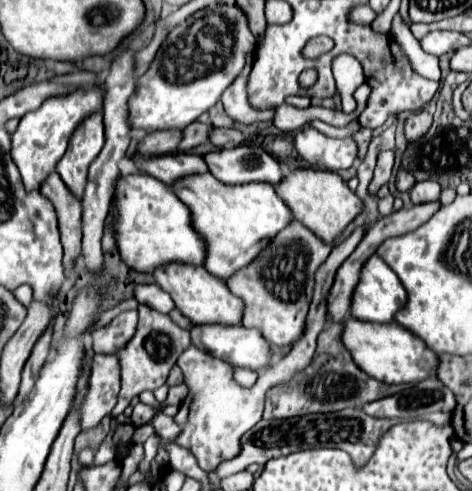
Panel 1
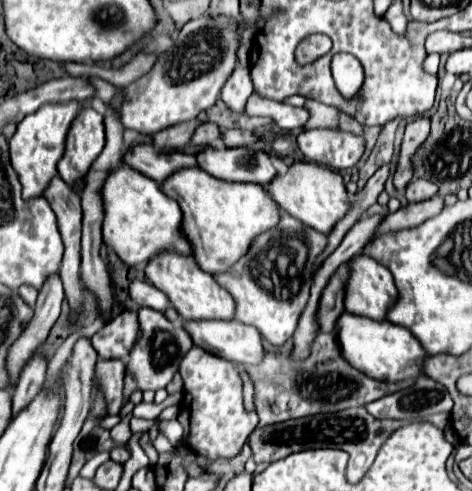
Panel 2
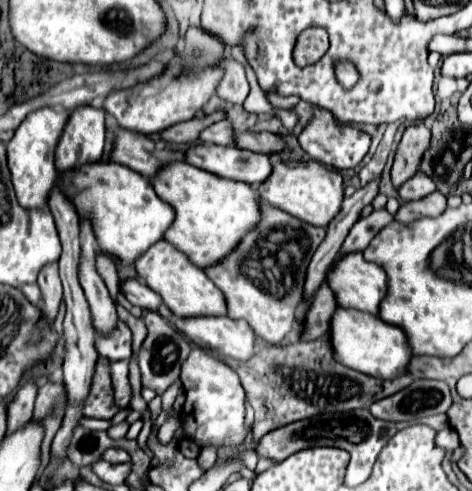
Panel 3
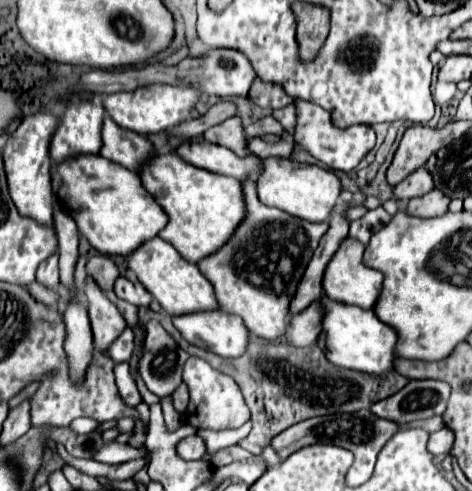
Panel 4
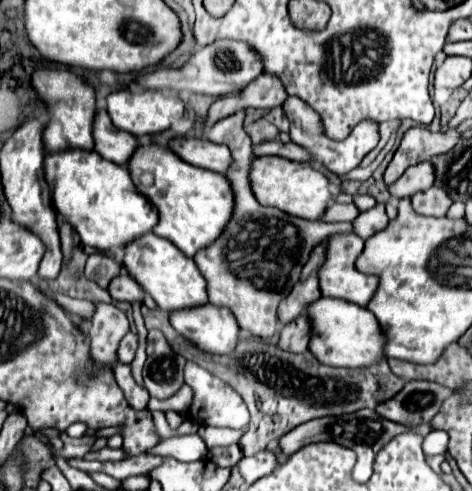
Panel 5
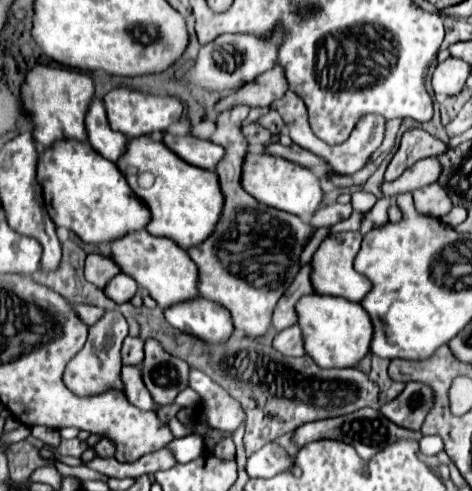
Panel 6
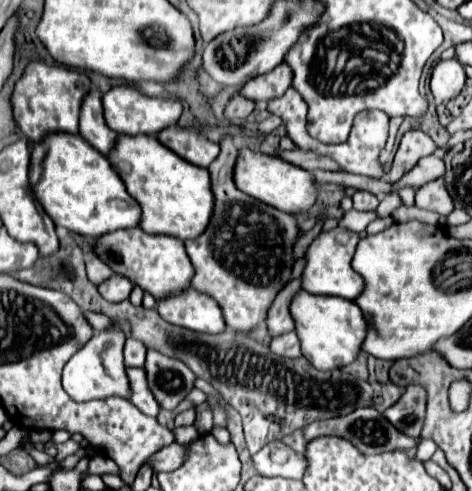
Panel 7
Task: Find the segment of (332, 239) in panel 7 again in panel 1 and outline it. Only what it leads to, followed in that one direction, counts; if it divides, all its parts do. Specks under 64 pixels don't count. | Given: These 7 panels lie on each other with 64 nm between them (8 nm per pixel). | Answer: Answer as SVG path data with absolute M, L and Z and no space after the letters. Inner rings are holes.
M376 254L370 256L362 270L360 270L360 280L352 292L352 310L350 314L358 320L368 320L368 322L392 322L394 314L406 304L406 290L402 288L398 276L392 272L392 268L388 264L384 264L382 258L378 258Z

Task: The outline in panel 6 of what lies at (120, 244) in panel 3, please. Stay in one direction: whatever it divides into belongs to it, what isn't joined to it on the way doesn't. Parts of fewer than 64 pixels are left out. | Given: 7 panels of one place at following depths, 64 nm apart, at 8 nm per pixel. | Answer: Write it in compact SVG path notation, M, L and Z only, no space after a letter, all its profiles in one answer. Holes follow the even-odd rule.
M64 140L64 144L52 144L52 148L46 148L38 154L38 184L42 186L44 202L48 204L48 214L52 216L56 226L64 226L78 234L88 244L102 244L112 242L120 236L126 236L128 232L142 230L150 222L150 212L138 200L122 172L112 164L110 160L104 160L96 150L90 148L90 144L72 144L72 140Z

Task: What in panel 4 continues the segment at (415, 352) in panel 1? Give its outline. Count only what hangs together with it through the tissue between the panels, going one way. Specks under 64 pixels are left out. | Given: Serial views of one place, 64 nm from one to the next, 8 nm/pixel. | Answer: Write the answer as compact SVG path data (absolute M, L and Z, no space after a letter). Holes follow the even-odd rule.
M328 298L328 304L324 304L324 332L320 332L318 344L324 348L324 356L328 356L328 360L340 368L360 370L368 374L386 374L392 370L394 362L396 332L380 322L372 310L364 312L362 308L336 304Z

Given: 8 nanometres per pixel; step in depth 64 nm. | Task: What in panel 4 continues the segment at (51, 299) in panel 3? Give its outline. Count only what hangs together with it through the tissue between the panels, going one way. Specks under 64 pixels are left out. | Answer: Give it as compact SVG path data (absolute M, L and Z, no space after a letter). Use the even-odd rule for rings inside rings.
M56 252L48 260L44 260L44 264L40 264L36 272L36 280L48 288L58 286L58 254Z

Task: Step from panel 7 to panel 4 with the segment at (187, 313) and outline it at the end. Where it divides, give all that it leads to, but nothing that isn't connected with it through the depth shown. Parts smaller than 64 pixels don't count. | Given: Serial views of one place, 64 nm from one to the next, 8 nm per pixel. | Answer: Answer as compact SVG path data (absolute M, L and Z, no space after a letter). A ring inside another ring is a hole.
M224 310L198 312L196 316L174 316L172 322L190 344L218 356L236 358L246 350L248 330L244 322Z

